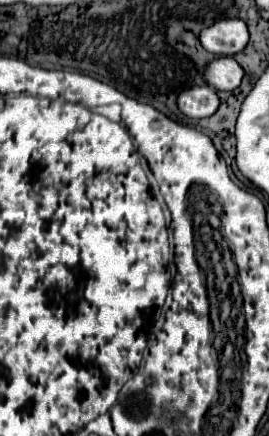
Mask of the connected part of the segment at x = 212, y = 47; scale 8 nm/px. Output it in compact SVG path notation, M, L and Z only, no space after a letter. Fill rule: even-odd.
M219 20L201 34L203 48L215 56L235 56L245 50L249 32L243 20Z

